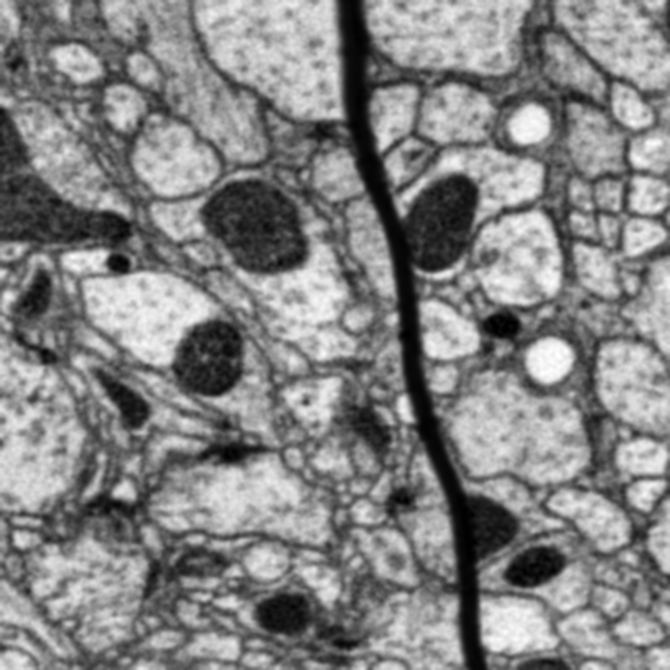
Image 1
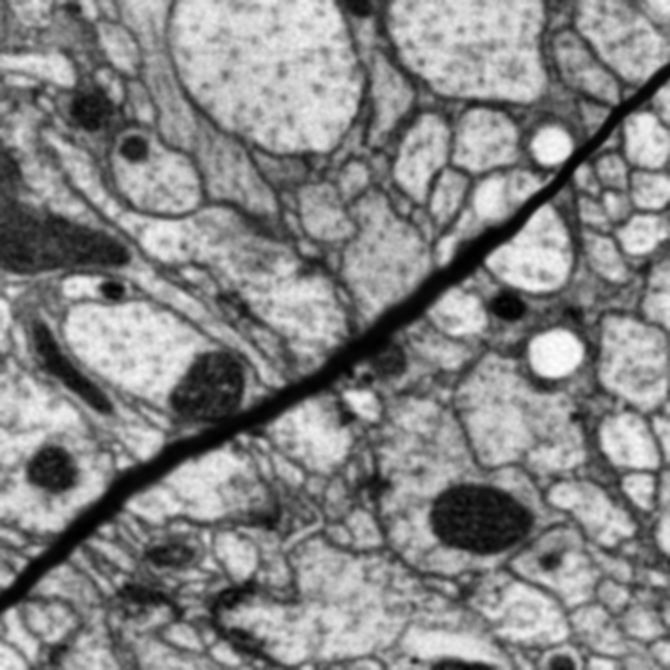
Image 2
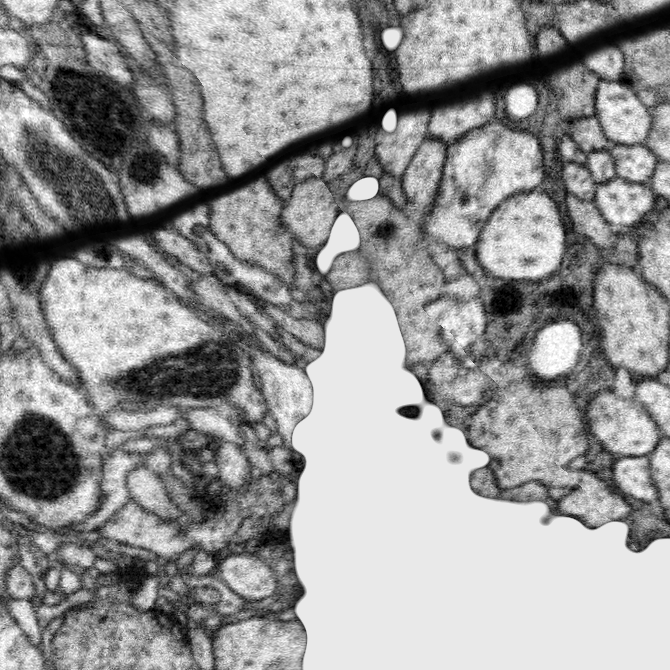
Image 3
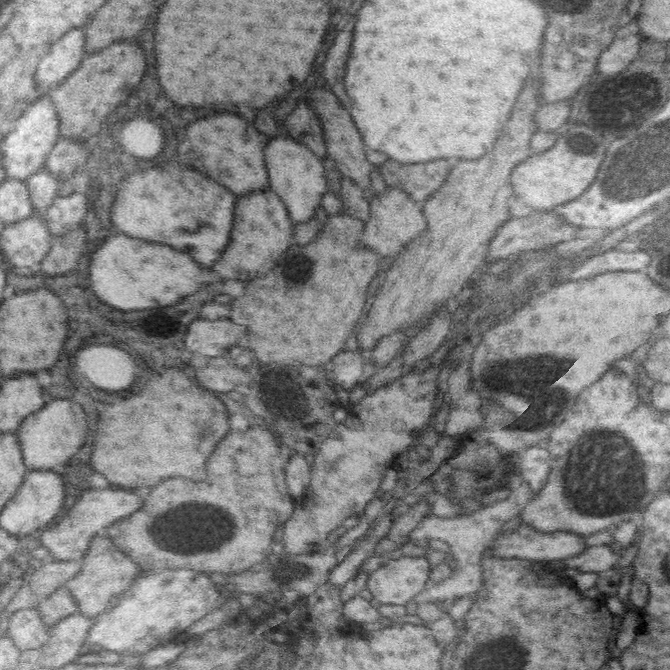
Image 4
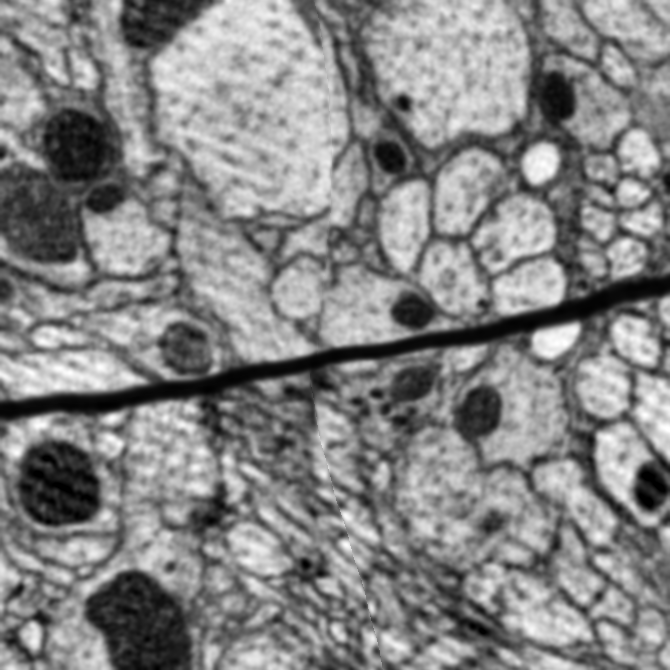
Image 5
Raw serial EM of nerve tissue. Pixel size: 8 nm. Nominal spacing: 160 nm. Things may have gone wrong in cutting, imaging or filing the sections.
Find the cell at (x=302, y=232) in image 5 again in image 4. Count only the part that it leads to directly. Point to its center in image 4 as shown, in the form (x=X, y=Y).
(x=344, y=145)

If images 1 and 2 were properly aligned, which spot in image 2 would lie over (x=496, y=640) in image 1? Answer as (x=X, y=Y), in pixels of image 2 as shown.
(x=514, y=627)

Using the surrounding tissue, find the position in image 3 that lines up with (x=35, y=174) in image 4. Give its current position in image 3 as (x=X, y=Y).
(x=606, y=144)

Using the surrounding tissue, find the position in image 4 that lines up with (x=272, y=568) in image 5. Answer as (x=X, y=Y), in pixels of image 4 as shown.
(x=382, y=597)

